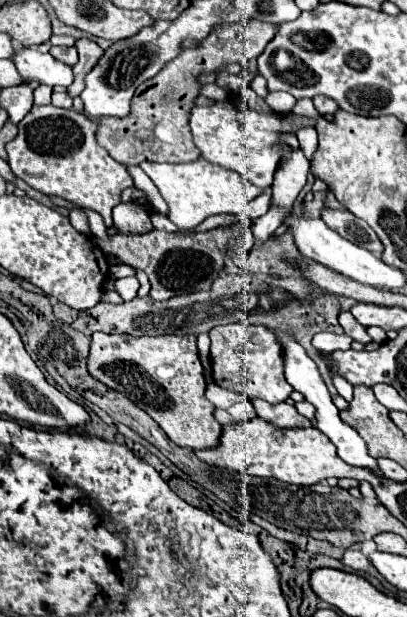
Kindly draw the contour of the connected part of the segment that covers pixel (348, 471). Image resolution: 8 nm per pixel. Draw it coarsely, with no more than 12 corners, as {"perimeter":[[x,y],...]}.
{"perimeter":[[224,425],[208,465],[294,485],[374,483],[318,429]]}

